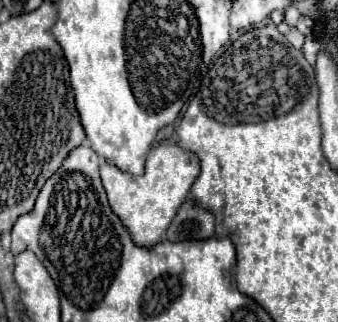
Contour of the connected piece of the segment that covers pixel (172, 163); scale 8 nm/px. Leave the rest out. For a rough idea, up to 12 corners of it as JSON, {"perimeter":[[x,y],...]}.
{"perimeter":[[161,140],[141,176],[101,164],[113,212],[135,244],[165,236],[201,164]]}

